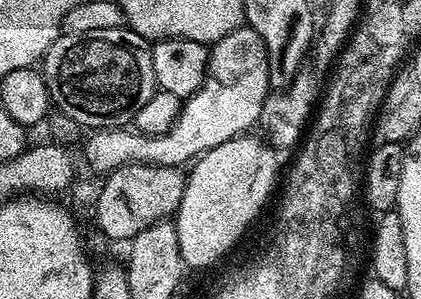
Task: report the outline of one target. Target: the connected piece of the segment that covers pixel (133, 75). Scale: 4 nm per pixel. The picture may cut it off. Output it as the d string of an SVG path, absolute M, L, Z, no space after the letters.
M131 28L61 35L42 61L52 104L68 120L87 130L123 129L158 91L149 41Z

